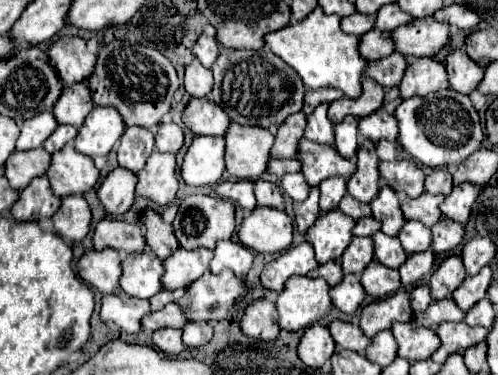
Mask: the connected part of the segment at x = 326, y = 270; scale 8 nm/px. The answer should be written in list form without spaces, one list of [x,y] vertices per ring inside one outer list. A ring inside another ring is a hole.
[[[330,260],[330,262],[322,264],[322,266],[318,266],[316,270],[312,270],[310,274],[312,274],[312,276],[320,276],[320,278],[324,278],[330,286],[338,284],[338,282],[344,278],[342,268],[340,268],[340,260]]]

